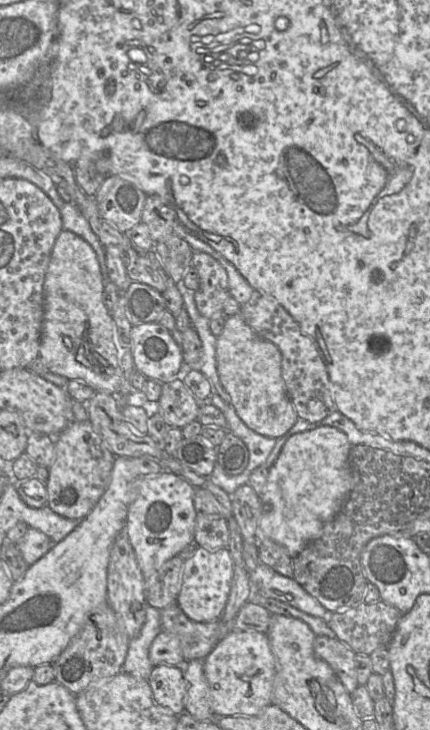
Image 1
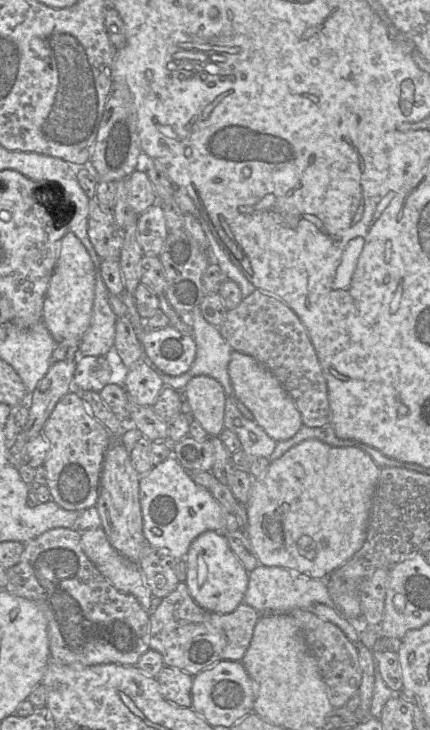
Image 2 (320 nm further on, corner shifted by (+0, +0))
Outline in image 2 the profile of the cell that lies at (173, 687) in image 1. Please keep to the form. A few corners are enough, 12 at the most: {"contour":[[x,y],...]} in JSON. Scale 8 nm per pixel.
{"contour":[[164,665],[156,679],[161,694],[192,707],[193,676]]}

